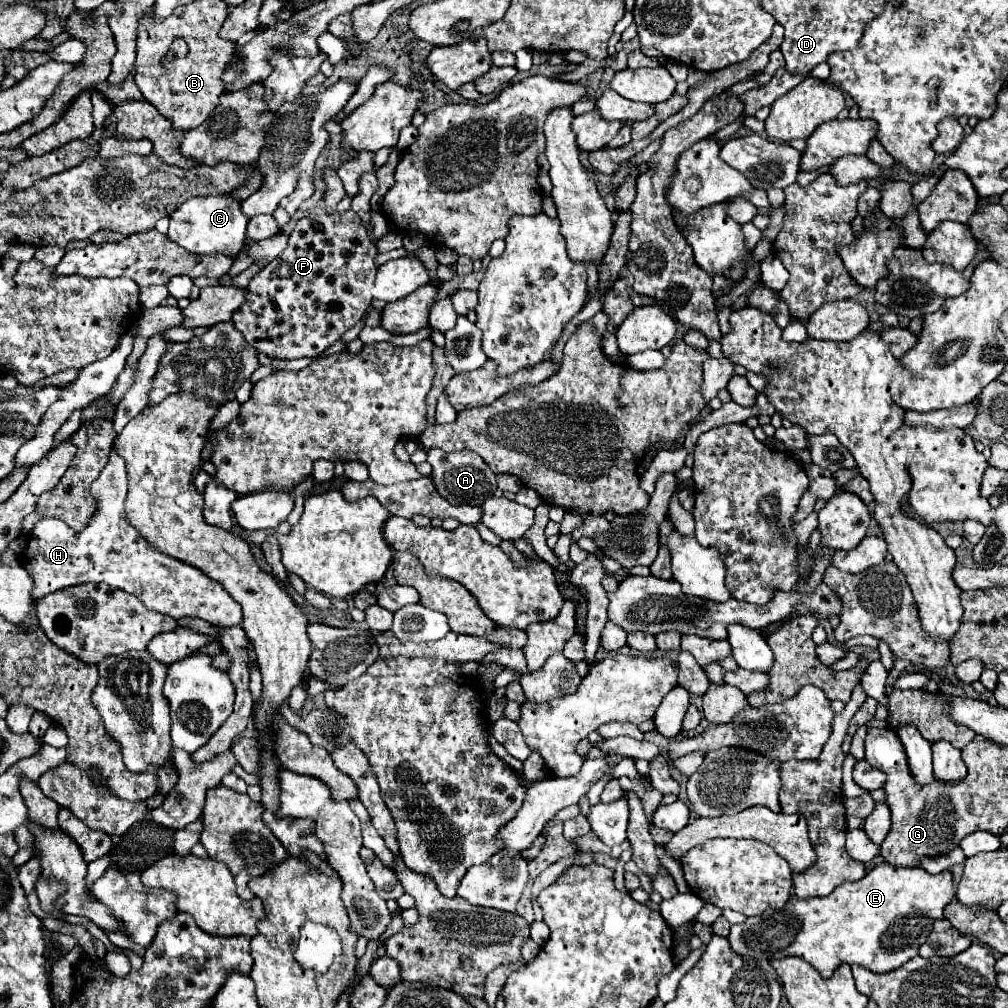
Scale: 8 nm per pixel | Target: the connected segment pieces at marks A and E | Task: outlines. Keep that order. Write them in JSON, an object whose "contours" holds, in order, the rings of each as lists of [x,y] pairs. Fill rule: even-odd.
{"contours":[[[[430,449],[426,461],[432,465],[436,491],[452,505],[482,505],[496,491],[496,475],[488,469],[484,459],[472,451],[444,453],[440,449]]],[[[884,861],[874,865],[860,881],[836,887],[828,897],[790,897],[780,911],[768,909],[758,917],[748,917],[740,925],[732,925],[728,941],[732,949],[742,957],[782,959],[788,955],[798,955],[812,967],[816,967],[824,977],[830,977],[840,963],[856,963],[874,973],[888,973],[918,955],[918,947],[928,939],[934,919],[938,919],[938,915],[944,915],[944,907],[954,899],[954,895],[952,871],[932,875],[920,867],[892,867]]]]}

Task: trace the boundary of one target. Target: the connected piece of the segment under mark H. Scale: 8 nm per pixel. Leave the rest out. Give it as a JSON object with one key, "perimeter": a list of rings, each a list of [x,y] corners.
{"perimeter":[[[112,447],[106,467],[92,481],[96,513],[90,517],[88,525],[80,533],[72,531],[66,523],[60,523],[58,519],[42,519],[34,525],[24,551],[24,569],[34,579],[34,599],[72,585],[104,581],[110,587],[136,595],[148,609],[170,615],[174,619],[192,615],[220,627],[238,625],[242,621],[240,605],[222,589],[220,583],[212,581],[196,567],[184,565],[184,561],[172,559],[170,555],[156,551],[128,523],[128,515],[124,511],[126,493],[126,463]]]}

